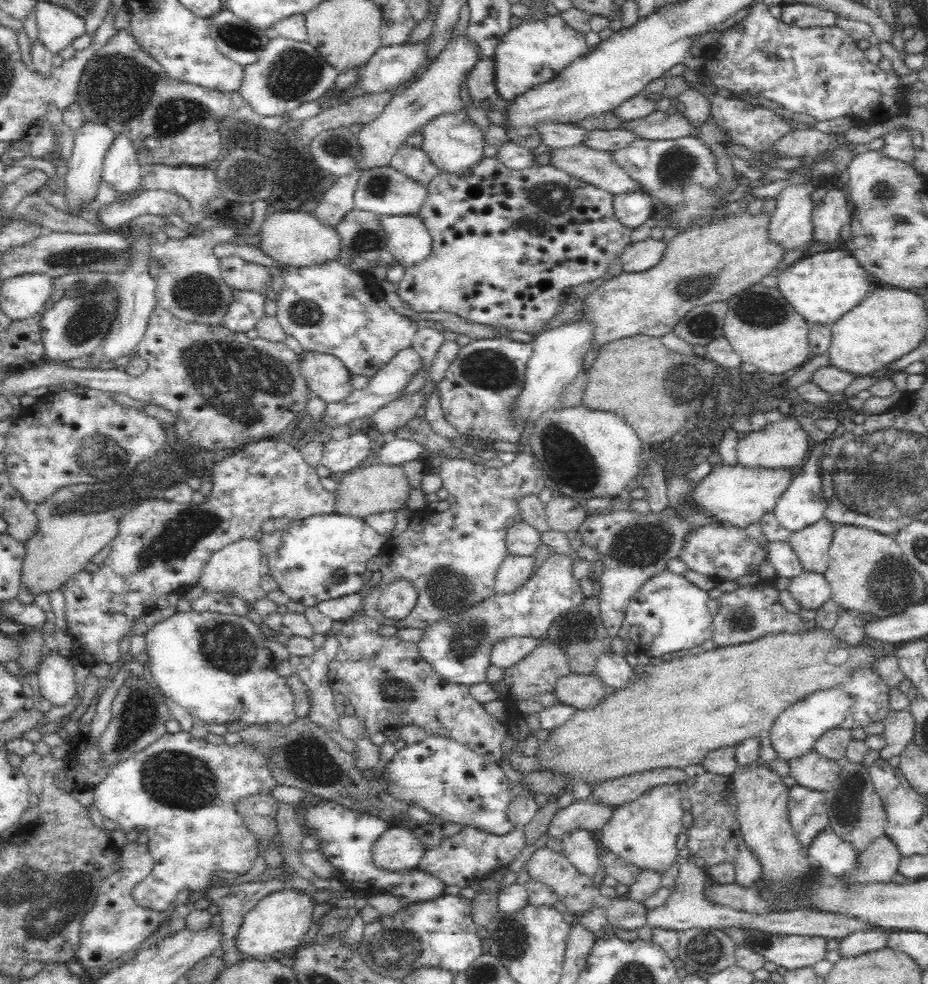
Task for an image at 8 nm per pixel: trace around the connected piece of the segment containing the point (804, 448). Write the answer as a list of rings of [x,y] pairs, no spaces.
[[[783,415],[778,422],[770,422],[758,431],[750,431],[745,438],[738,441],[737,461],[742,466],[762,466],[778,468],[796,468],[804,462],[809,454],[811,441],[808,433],[796,419]]]

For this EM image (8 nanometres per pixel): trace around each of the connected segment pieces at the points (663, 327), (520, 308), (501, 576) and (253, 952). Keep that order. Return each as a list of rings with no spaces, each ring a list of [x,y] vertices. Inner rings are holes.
[[[745,210],[738,214],[728,214],[712,223],[708,222],[703,226],[688,229],[668,241],[664,256],[654,268],[646,272],[623,272],[598,285],[598,288],[583,302],[583,318],[591,319],[593,326],[596,326],[592,347],[601,348],[604,344],[635,335],[661,339],[671,333],[676,324],[692,308],[718,301],[728,301],[742,290],[774,274],[787,251],[780,243],[772,241],[771,218],[772,216],[764,212],[752,216]]]
[[[484,157],[470,170],[461,171],[460,174],[451,174],[446,170],[440,170],[438,174],[427,184],[427,194],[424,203],[418,213],[426,229],[432,238],[431,254],[423,262],[414,264],[405,270],[404,278],[397,283],[397,295],[418,313],[446,312],[460,316],[473,323],[484,323],[489,326],[506,326],[510,331],[520,331],[528,334],[540,334],[546,329],[546,322],[556,314],[560,304],[561,293],[564,288],[575,287],[584,282],[591,282],[601,278],[622,255],[623,250],[631,244],[632,230],[623,226],[614,213],[614,195],[609,194],[600,187],[588,184],[579,178],[574,178],[564,170],[557,169],[552,165],[530,166],[522,170],[512,170],[500,163],[495,157]],[[542,184],[556,184],[572,199],[570,208],[564,212],[541,210],[536,207],[536,200],[532,198],[532,192]]]
[[[508,553],[497,570],[495,592],[514,592],[530,578],[533,567],[533,556],[516,556]]]
[[[292,888],[267,894],[243,918],[239,933],[235,936],[240,953],[246,958],[266,958],[276,952],[290,952],[295,949],[303,943],[303,936],[310,928],[315,905],[313,897]]]

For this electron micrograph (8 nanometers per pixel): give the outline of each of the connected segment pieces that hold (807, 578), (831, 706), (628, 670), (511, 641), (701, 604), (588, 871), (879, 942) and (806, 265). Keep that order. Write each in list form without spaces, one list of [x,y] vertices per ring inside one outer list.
[[[802,572],[791,579],[789,584],[791,597],[804,610],[817,610],[831,598],[830,585],[824,573]]]
[[[860,666],[858,671],[850,675],[849,680],[841,686],[829,690],[809,694],[799,702],[786,708],[768,731],[767,736],[772,741],[772,747],[780,761],[790,761],[799,758],[814,749],[815,742],[828,729],[864,728],[870,723],[886,720],[891,712],[889,693],[891,692],[874,667]]]
[[[613,651],[596,658],[595,673],[605,683],[606,687],[612,687],[616,690],[629,686],[633,669],[625,656]]]
[[[510,637],[492,645],[490,662],[501,669],[508,669],[521,661],[532,649],[538,646],[539,639],[534,637]]]
[[[664,569],[649,578],[626,606],[625,620],[619,630],[623,640],[628,638],[632,626],[642,626],[638,651],[655,661],[667,652],[689,649],[701,645],[713,635],[713,616],[708,609],[708,591],[689,582],[683,575]]]
[[[572,830],[562,836],[564,856],[586,876],[592,877],[600,868],[597,844],[593,833],[584,830]]]
[[[873,927],[866,932],[854,932],[839,940],[838,951],[843,958],[859,956],[866,952],[881,950],[887,946],[891,929]]]
[[[838,245],[827,249],[816,248],[780,270],[776,277],[780,293],[810,325],[833,325],[870,293],[870,280],[865,269],[845,248]]]

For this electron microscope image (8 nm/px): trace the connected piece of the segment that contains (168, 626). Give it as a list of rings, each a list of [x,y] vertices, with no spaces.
[[[180,612],[152,625],[145,632],[145,652],[151,663],[150,671],[160,692],[186,709],[200,722],[231,725],[240,721],[248,725],[291,725],[296,721],[294,696],[287,680],[275,670],[271,652],[264,647],[260,628],[247,616],[218,612]]]

